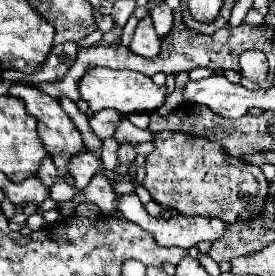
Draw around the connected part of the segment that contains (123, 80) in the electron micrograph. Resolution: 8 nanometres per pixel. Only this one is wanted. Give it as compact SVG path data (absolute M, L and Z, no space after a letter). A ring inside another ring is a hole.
M93 68L89 70L79 84L81 98L87 100L89 108L93 112L113 108L119 114L133 114L133 112L155 112L159 110L165 100L167 100L167 86L157 86L153 84L151 78L139 74L139 72L129 72L129 70L109 70L109 68Z

